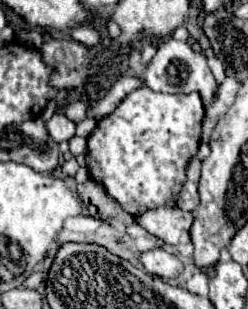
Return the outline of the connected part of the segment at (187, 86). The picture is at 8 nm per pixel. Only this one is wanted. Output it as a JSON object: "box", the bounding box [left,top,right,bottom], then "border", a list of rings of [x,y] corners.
{"box":[143,38,217,108],"border":[[[169,38],[157,46],[157,54],[147,66],[143,80],[155,92],[169,92],[169,94],[199,92],[205,108],[209,108],[217,100],[217,80],[207,66],[207,58],[199,52],[193,52],[187,42],[179,42],[175,38]]]}

